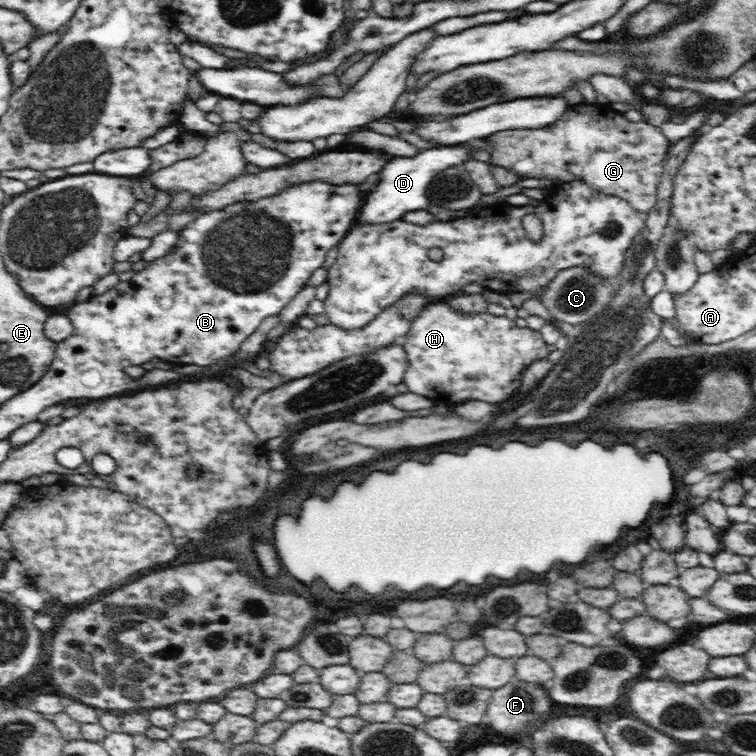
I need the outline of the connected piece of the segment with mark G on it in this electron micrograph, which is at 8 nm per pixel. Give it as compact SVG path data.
M604 101L596 103L578 103L568 106L560 118L548 126L537 129L505 130L489 135L485 142L489 144L487 151L490 158L488 166L498 166L508 169L520 178L550 178L557 181L582 181L590 187L606 193L616 195L630 203L642 214L653 209L657 203L657 186L663 177L665 160L669 150L669 140L661 131L661 127L654 126L642 120L630 122L626 120L613 106Z

